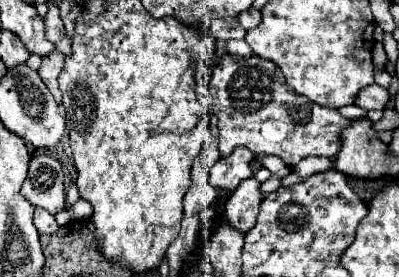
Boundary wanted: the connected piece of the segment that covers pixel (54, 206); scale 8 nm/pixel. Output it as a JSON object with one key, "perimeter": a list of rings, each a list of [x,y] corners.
{"perimeter":[[[35,155],[29,163],[27,179],[21,195],[35,207],[47,209],[51,215],[65,209],[63,169],[61,163],[49,155]]]}

